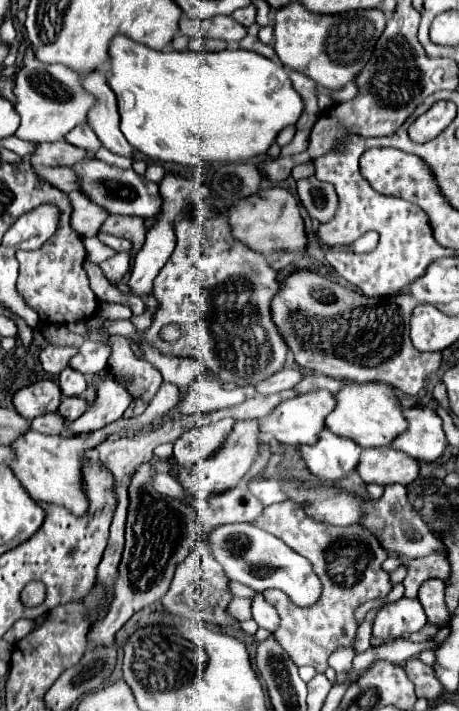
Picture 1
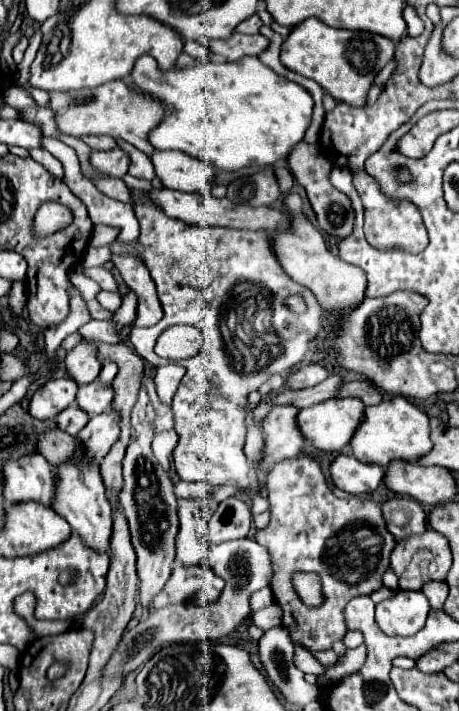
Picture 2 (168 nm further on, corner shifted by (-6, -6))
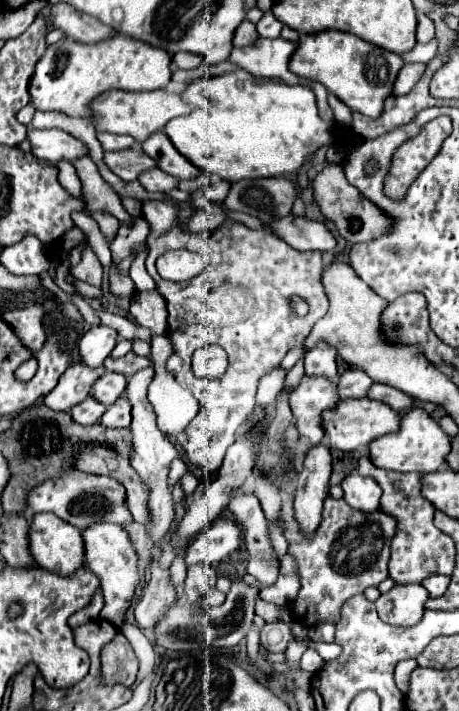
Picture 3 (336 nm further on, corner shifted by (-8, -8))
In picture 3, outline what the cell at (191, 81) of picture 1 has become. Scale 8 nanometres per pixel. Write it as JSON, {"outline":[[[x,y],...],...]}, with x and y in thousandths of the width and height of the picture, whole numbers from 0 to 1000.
{"outline":[[[514,97],[492,105],[431,111],[405,120],[397,136],[414,148],[414,159],[362,173],[357,187],[379,207],[427,235],[458,246],[475,246],[492,255],[519,255],[536,249],[619,249],[654,238],[662,224],[693,207],[728,198],[728,184],[693,165],[688,139],[675,122],[627,120],[619,114],[553,108],[532,97]]]}

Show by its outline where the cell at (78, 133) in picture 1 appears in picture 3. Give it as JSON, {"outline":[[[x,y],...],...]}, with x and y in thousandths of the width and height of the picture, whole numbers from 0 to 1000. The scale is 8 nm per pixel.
{"outline":[[[214,187],[209,190],[222,210],[227,212],[257,212],[257,210],[275,210],[292,204],[292,195],[283,195],[279,190],[248,190],[248,187]]]}

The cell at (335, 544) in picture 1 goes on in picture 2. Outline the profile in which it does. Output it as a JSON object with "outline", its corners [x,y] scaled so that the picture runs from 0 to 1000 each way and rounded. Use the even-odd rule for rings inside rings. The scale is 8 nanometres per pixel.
{"outline":[[[636,643],[627,648],[610,648],[593,654],[580,665],[580,702],[588,707],[588,738],[571,747],[558,747],[558,761],[575,767],[593,783],[593,797],[601,800],[597,814],[588,820],[593,834],[614,854],[614,876],[632,887],[641,907],[671,913],[675,918],[723,913],[723,904],[741,902],[754,893],[749,876],[749,854],[763,840],[806,837],[810,831],[832,826],[832,809],[850,797],[850,778],[863,767],[858,755],[845,750],[837,738],[837,724],[828,722],[828,707],[810,702],[741,702],[715,685],[715,677],[697,660],[697,651],[675,643]],[[632,797],[662,797],[684,800],[702,817],[702,840],[706,848],[693,854],[671,854],[654,845],[641,823],[636,823],[636,803]]]}

